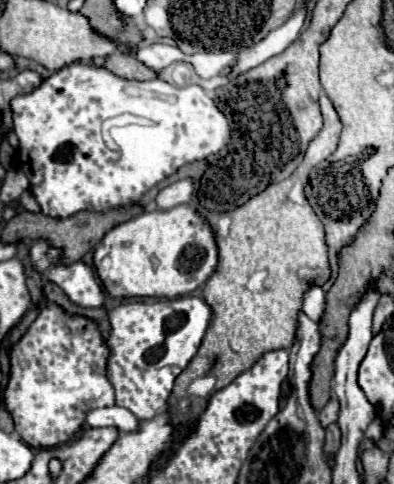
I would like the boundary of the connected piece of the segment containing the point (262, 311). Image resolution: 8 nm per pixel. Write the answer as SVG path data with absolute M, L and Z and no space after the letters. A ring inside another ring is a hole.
M326 94L320 96L320 106L324 128L308 146L306 156L296 172L282 182L270 184L264 192L256 194L246 204L230 212L230 232L222 242L218 242L218 270L204 286L204 298L208 300L208 304L212 304L214 312L212 328L208 328L208 336L204 336L204 348L200 348L200 356L196 356L196 360L192 360L192 364L176 378L176 388L172 390L172 400L168 402L172 416L176 396L190 398L188 386L198 376L214 374L214 390L220 390L228 386L236 376L252 368L252 364L256 364L268 350L290 350L296 340L298 316L302 312L304 292L308 290L308 284L298 278L298 268L330 266L324 224L320 222L304 194L310 170L326 160L330 154L334 154L342 132L338 112ZM256 272L266 272L264 286L260 290L250 288L250 280Z

